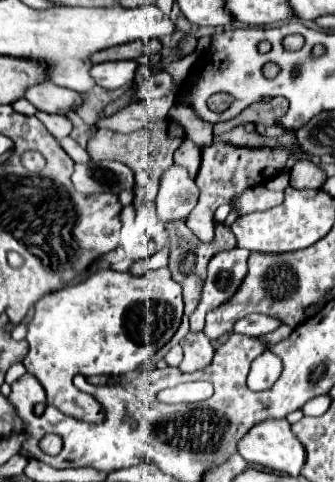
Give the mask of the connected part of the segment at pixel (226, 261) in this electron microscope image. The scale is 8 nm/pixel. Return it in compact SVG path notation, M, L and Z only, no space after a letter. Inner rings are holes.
M239 247L233 251L221 251L211 259L199 307L191 315L191 325L193 321L200 319L200 328L191 331L202 331L205 325L205 318L203 318L205 313L209 309L217 309L219 305L227 303L239 291L247 275L247 259L249 259L249 251Z

